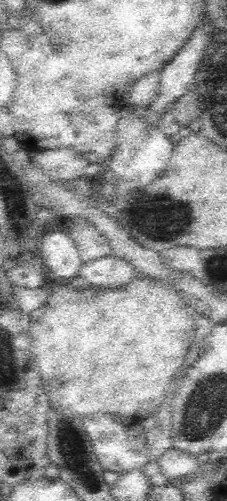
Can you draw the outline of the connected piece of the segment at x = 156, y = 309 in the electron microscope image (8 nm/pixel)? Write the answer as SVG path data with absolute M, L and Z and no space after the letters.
M135 276L122 288L52 288L49 299L29 314L28 327L32 356L51 406L68 418L104 412L143 420L156 411L190 350L192 338L199 340L202 335L195 323L200 314L188 308L193 306L191 300L184 300L184 292L168 280Z

